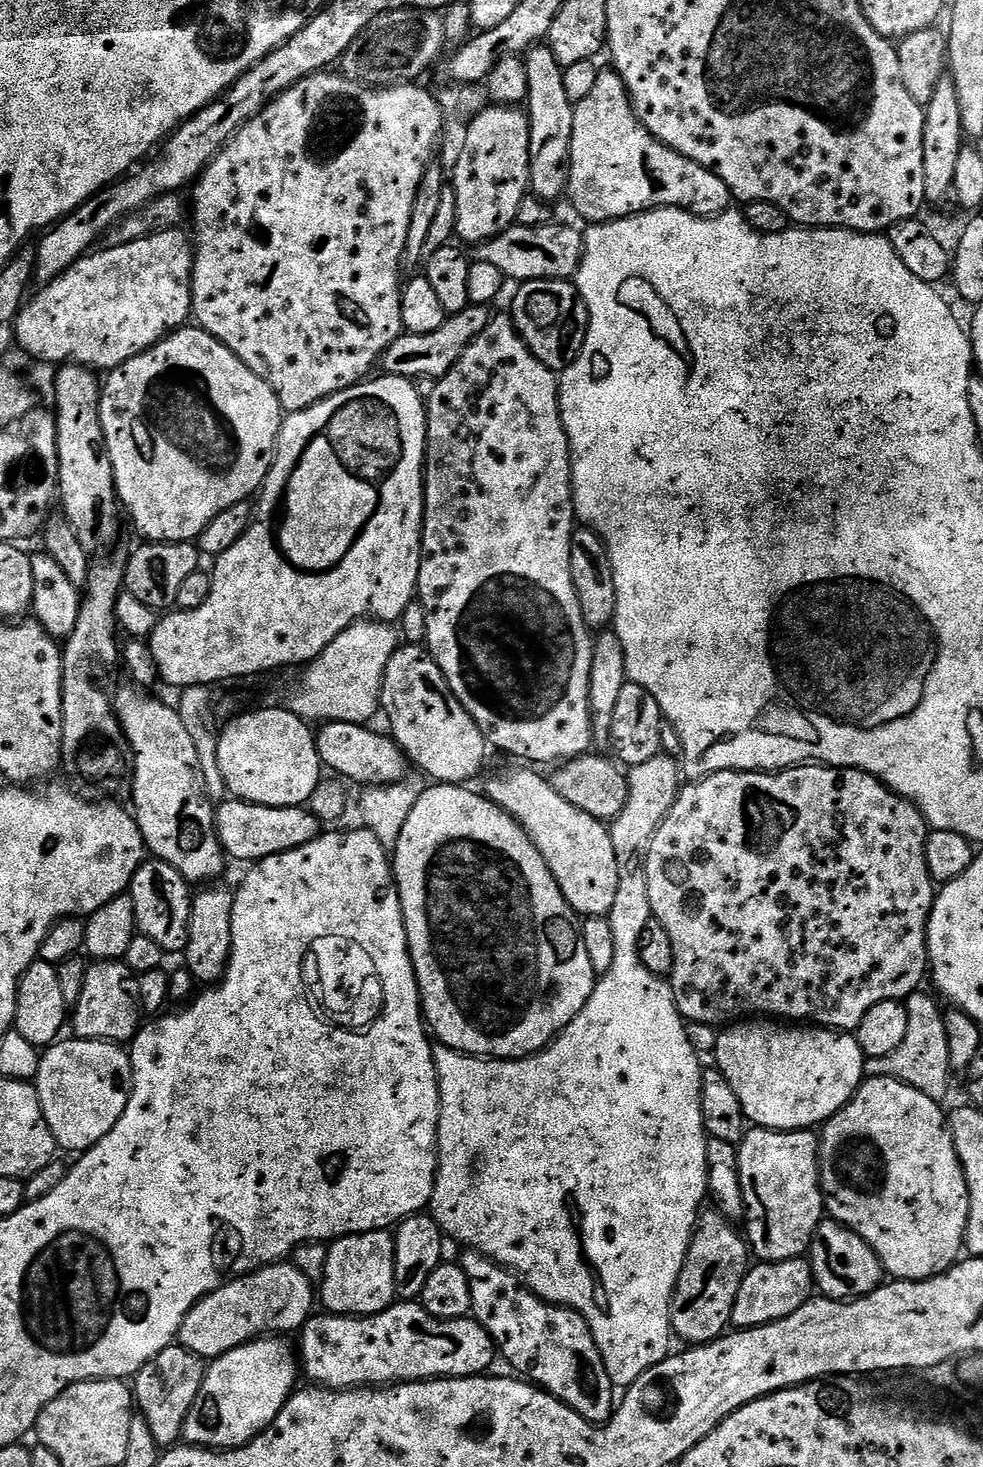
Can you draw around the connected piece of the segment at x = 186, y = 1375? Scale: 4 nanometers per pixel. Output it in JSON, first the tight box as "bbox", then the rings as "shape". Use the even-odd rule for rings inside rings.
{"bbox":[134,1346,206,1446],"shape":[[[173,1346],[162,1350],[134,1377],[134,1400],[139,1415],[150,1422],[150,1430],[161,1446],[176,1446],[184,1435],[184,1423],[202,1390],[206,1364],[189,1348]]]}

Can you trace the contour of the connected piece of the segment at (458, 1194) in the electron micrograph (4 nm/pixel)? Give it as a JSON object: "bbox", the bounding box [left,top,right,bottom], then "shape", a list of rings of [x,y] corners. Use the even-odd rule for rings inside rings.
{"bbox":[430,754,710,1390],"shape":[[[661,754],[650,758],[650,762],[631,765],[630,771],[627,773],[628,801],[622,810],[622,814],[617,816],[610,824],[612,841],[614,842],[614,854],[618,858],[618,898],[614,898],[614,906],[610,913],[612,929],[614,930],[614,962],[611,964],[610,970],[606,970],[606,974],[597,979],[594,990],[586,1002],[586,1006],[582,1006],[580,1013],[564,1027],[563,1032],[548,1047],[536,1053],[535,1056],[524,1056],[520,1060],[481,1058],[479,1056],[470,1056],[467,1052],[457,1052],[439,1042],[433,1043],[432,1045],[432,1057],[434,1058],[434,1066],[436,1067],[436,1077],[440,1083],[440,1121],[438,1122],[438,1138],[436,1139],[438,1163],[436,1166],[436,1185],[434,1186],[434,1194],[432,1195],[432,1203],[430,1205],[432,1219],[436,1221],[437,1226],[440,1227],[445,1237],[452,1239],[453,1236],[458,1243],[465,1244],[463,1246],[465,1249],[473,1252],[481,1252],[484,1256],[489,1256],[490,1259],[495,1260],[497,1264],[501,1264],[504,1268],[515,1272],[527,1284],[529,1290],[536,1296],[539,1296],[540,1299],[548,1301],[549,1304],[561,1304],[564,1308],[572,1308],[575,1312],[582,1313],[590,1326],[594,1342],[602,1354],[604,1365],[608,1367],[608,1373],[610,1374],[613,1385],[620,1390],[627,1390],[634,1381],[642,1378],[642,1374],[646,1374],[648,1368],[653,1368],[655,1364],[660,1364],[662,1361],[669,1359],[670,1351],[668,1352],[668,1347],[671,1346],[672,1340],[674,1341],[674,1333],[672,1330],[672,1295],[676,1293],[676,1283],[682,1274],[682,1266],[688,1257],[690,1242],[696,1229],[697,1219],[705,1207],[704,1196],[706,1200],[706,1197],[709,1195],[706,1146],[708,1145],[710,1137],[704,1129],[704,1115],[702,1114],[702,1078],[704,1077],[705,1065],[703,1063],[700,1064],[702,1056],[699,1052],[696,1052],[694,1046],[690,1044],[689,1038],[687,1038],[687,1023],[678,1010],[676,999],[672,993],[671,983],[667,979],[650,974],[650,970],[646,970],[646,966],[642,966],[642,958],[638,954],[638,942],[640,941],[642,930],[646,926],[646,922],[653,919],[652,907],[650,906],[650,894],[646,886],[646,862],[648,861],[650,842],[654,838],[658,826],[666,818],[670,806],[674,806],[676,795],[680,793],[682,787],[680,772],[682,773],[681,765],[671,755]]]}

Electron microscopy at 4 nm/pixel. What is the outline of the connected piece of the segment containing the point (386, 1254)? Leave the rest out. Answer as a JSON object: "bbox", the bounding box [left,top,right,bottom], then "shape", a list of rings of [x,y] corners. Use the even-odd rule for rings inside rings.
{"bbox":[318,1231,397,1318],"shape":[[[391,1231],[343,1236],[327,1245],[324,1277],[318,1281],[318,1300],[334,1316],[363,1318],[385,1312],[397,1299],[394,1282],[396,1237]]]}

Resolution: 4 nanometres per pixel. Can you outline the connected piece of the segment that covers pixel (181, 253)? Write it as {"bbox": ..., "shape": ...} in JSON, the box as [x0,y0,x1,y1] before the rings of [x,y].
{"bbox":[15,227,196,374],"shape":[[[179,227],[174,230],[166,230],[162,234],[148,236],[145,240],[139,240],[138,242],[126,242],[122,246],[114,246],[113,248],[105,247],[104,252],[93,250],[78,262],[74,262],[58,278],[54,278],[50,283],[43,285],[39,289],[41,292],[32,301],[29,299],[23,305],[16,319],[15,343],[18,348],[21,348],[24,352],[29,352],[34,359],[41,360],[44,364],[56,364],[55,366],[78,364],[82,368],[90,368],[97,373],[107,374],[113,368],[130,362],[130,358],[150,350],[158,341],[165,340],[177,328],[185,327],[192,316],[192,267],[196,257],[194,255],[193,237],[189,233],[187,236],[184,231],[183,227]]]}

